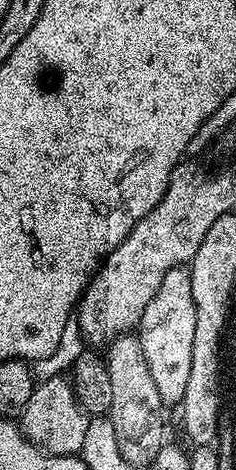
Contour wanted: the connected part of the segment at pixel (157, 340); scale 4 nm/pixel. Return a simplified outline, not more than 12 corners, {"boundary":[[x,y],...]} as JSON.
{"boundary":[[191,271],[165,272],[137,337],[164,404],[193,361]]}

